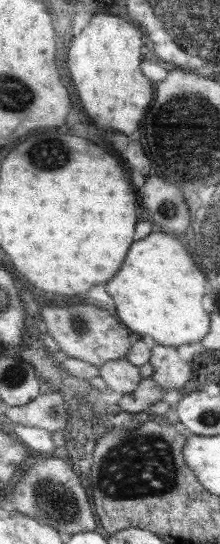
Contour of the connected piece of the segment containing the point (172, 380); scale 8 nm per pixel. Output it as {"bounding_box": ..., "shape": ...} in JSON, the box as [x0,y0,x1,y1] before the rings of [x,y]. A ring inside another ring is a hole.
{"bounding_box":[150,344,191,391],"shape":[[[154,344],[150,364],[157,387],[163,391],[179,391],[191,379],[191,364],[179,357],[177,348]]]}

